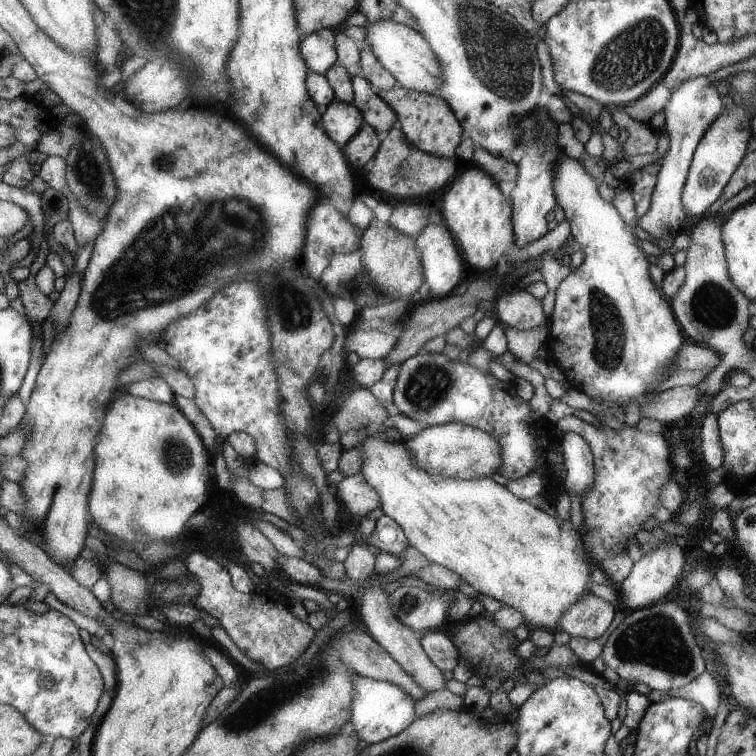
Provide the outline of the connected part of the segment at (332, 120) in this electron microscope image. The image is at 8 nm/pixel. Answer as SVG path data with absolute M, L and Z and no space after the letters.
M333 101L323 115L323 128L338 145L350 143L364 128L363 114L352 104Z

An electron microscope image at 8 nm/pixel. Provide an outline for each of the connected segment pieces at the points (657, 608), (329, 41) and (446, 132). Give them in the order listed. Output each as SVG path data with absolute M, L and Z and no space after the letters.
M664 602L627 612L624 622L612 627L602 648L600 656L606 668L614 670L630 685L646 684L652 691L686 686L706 668L703 647L694 636L693 616L678 602Z
M322 29L312 35L305 36L299 47L307 62L310 73L324 75L332 64L336 64L336 52L334 50L334 34L332 30Z
M397 86L388 91L380 91L380 96L400 112L398 127L403 130L408 140L423 152L431 156L444 156L446 159L454 158L454 150L458 150L458 144L462 140L462 122L456 120L452 114L450 105L434 94L412 91L411 89Z

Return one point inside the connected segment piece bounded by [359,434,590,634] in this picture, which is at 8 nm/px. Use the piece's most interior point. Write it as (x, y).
(505, 548)

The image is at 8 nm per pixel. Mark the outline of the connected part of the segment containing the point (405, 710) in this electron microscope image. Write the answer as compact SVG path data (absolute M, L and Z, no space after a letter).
M359 676L355 680L355 704L351 710L351 722L355 726L359 740L368 745L384 742L400 735L406 728L415 723L415 700L408 692L404 692L399 685L390 684L384 680L364 678Z

